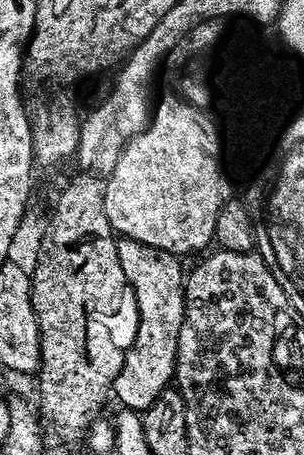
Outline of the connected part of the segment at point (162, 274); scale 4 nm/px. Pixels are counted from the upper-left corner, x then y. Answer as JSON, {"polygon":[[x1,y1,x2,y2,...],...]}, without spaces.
{"polygon":[[122,239,118,243,118,254,120,255,120,265,124,267,124,275,126,276,126,281,131,287,134,288,134,294,138,300,138,330,136,331,136,339,132,343,132,347,126,351,126,361,122,364,122,370,120,375,114,381,114,387,112,390,113,396,116,398,118,396,118,405,125,407,127,409,133,409,135,411,144,411,156,401,163,391,168,388,168,386,175,380,176,377,176,366,178,363,178,332,182,326,183,321,186,320,186,306,188,304,186,299,186,294,184,292,184,269,182,273,183,263,177,256,171,253,166,253,164,250,157,249,152,243,147,243,140,241,141,239]]}

